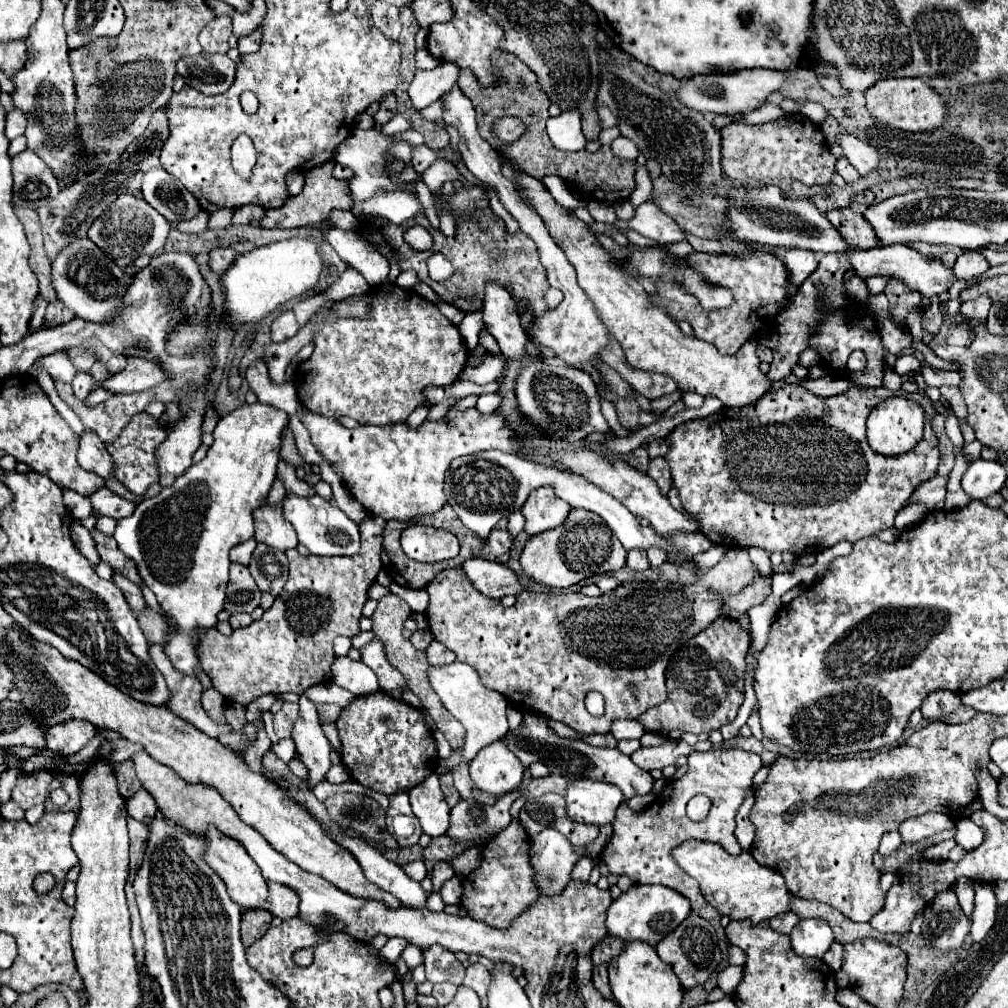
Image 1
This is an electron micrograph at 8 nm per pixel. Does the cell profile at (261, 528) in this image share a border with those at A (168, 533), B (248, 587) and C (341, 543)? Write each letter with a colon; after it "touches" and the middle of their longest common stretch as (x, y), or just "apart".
A: touches (253, 517)
B: apart
C: touches (289, 522)

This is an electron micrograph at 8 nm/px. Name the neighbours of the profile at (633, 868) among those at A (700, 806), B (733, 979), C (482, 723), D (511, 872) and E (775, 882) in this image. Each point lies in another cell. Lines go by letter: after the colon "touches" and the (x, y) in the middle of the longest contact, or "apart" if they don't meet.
A: touches (708, 811)
B: apart
C: apart
D: apart
E: touches (691, 876)

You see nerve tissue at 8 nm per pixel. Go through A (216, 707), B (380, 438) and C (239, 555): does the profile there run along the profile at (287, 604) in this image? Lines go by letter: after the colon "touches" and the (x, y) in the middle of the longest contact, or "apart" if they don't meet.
A: touches (220, 694)
B: touches (377, 515)
C: apart

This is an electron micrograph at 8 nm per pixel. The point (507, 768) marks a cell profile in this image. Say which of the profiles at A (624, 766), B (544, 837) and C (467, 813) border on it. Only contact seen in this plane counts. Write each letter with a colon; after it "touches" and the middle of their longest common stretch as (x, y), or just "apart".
A: touches (514, 753)
B: apart
C: touches (508, 792)

